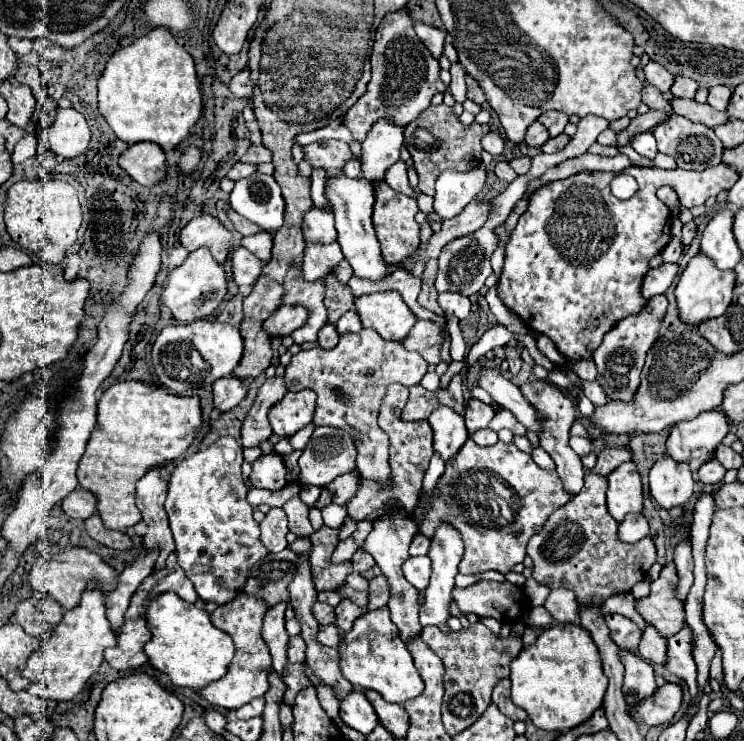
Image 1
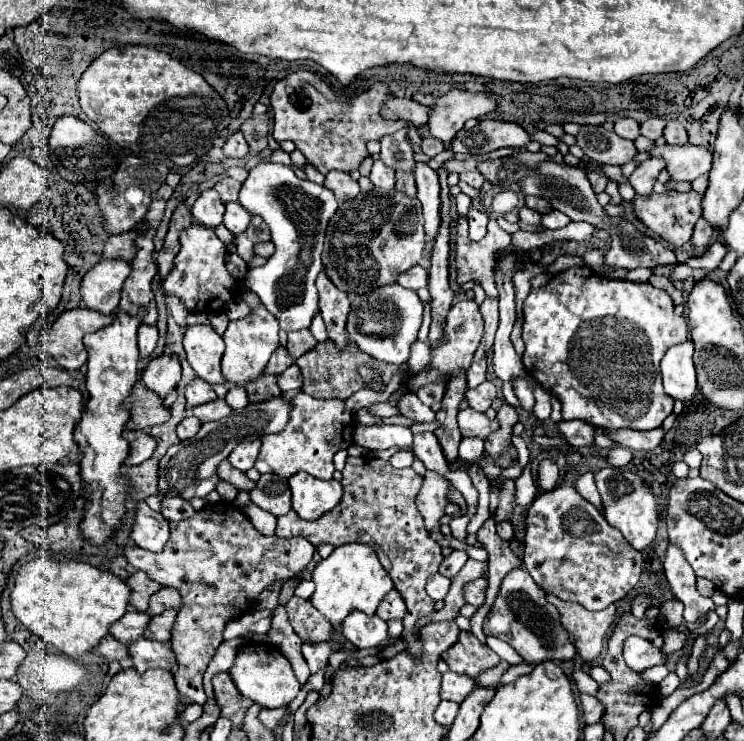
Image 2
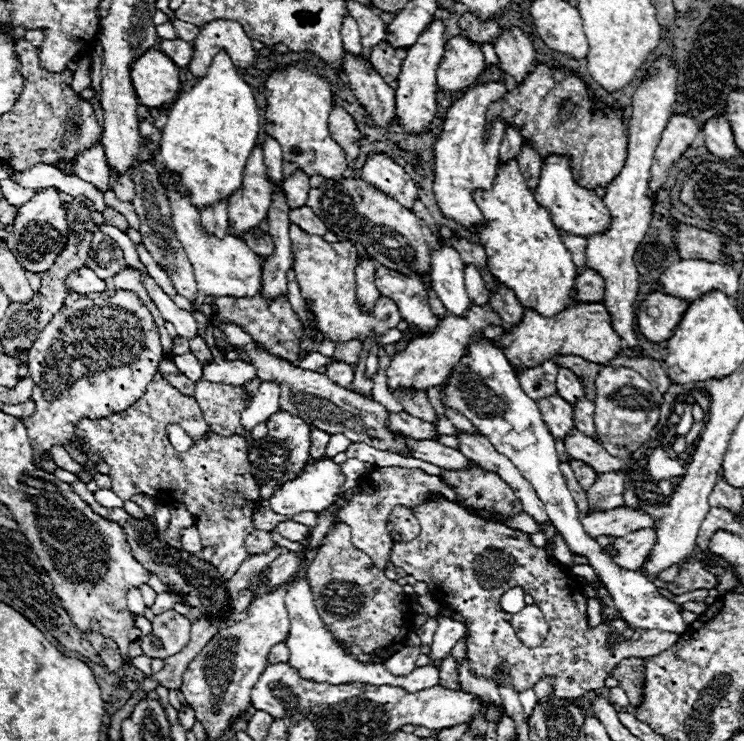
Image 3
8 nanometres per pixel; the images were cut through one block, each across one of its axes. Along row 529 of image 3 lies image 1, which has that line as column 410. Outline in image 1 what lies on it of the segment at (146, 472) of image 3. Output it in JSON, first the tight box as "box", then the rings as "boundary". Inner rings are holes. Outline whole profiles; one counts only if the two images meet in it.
{"box":[374,180,420,264],"boundary":[[[380,180],[376,184],[376,204],[374,204],[374,228],[380,240],[382,256],[388,264],[396,264],[404,260],[408,254],[412,254],[420,244],[420,226],[416,224],[414,216],[418,212],[418,204],[414,198],[392,190],[386,182]]]}

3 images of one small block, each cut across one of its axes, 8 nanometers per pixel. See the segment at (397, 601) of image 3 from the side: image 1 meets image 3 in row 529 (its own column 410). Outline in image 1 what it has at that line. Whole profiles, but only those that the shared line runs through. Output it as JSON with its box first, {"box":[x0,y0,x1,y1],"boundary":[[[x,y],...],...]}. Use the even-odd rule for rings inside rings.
{"box":[404,320,444,364],"boundary":[[[418,320],[410,334],[404,338],[404,346],[408,350],[418,352],[428,364],[438,364],[440,358],[440,348],[442,348],[442,340],[444,340],[444,330],[442,326],[430,322],[430,320]]]}

